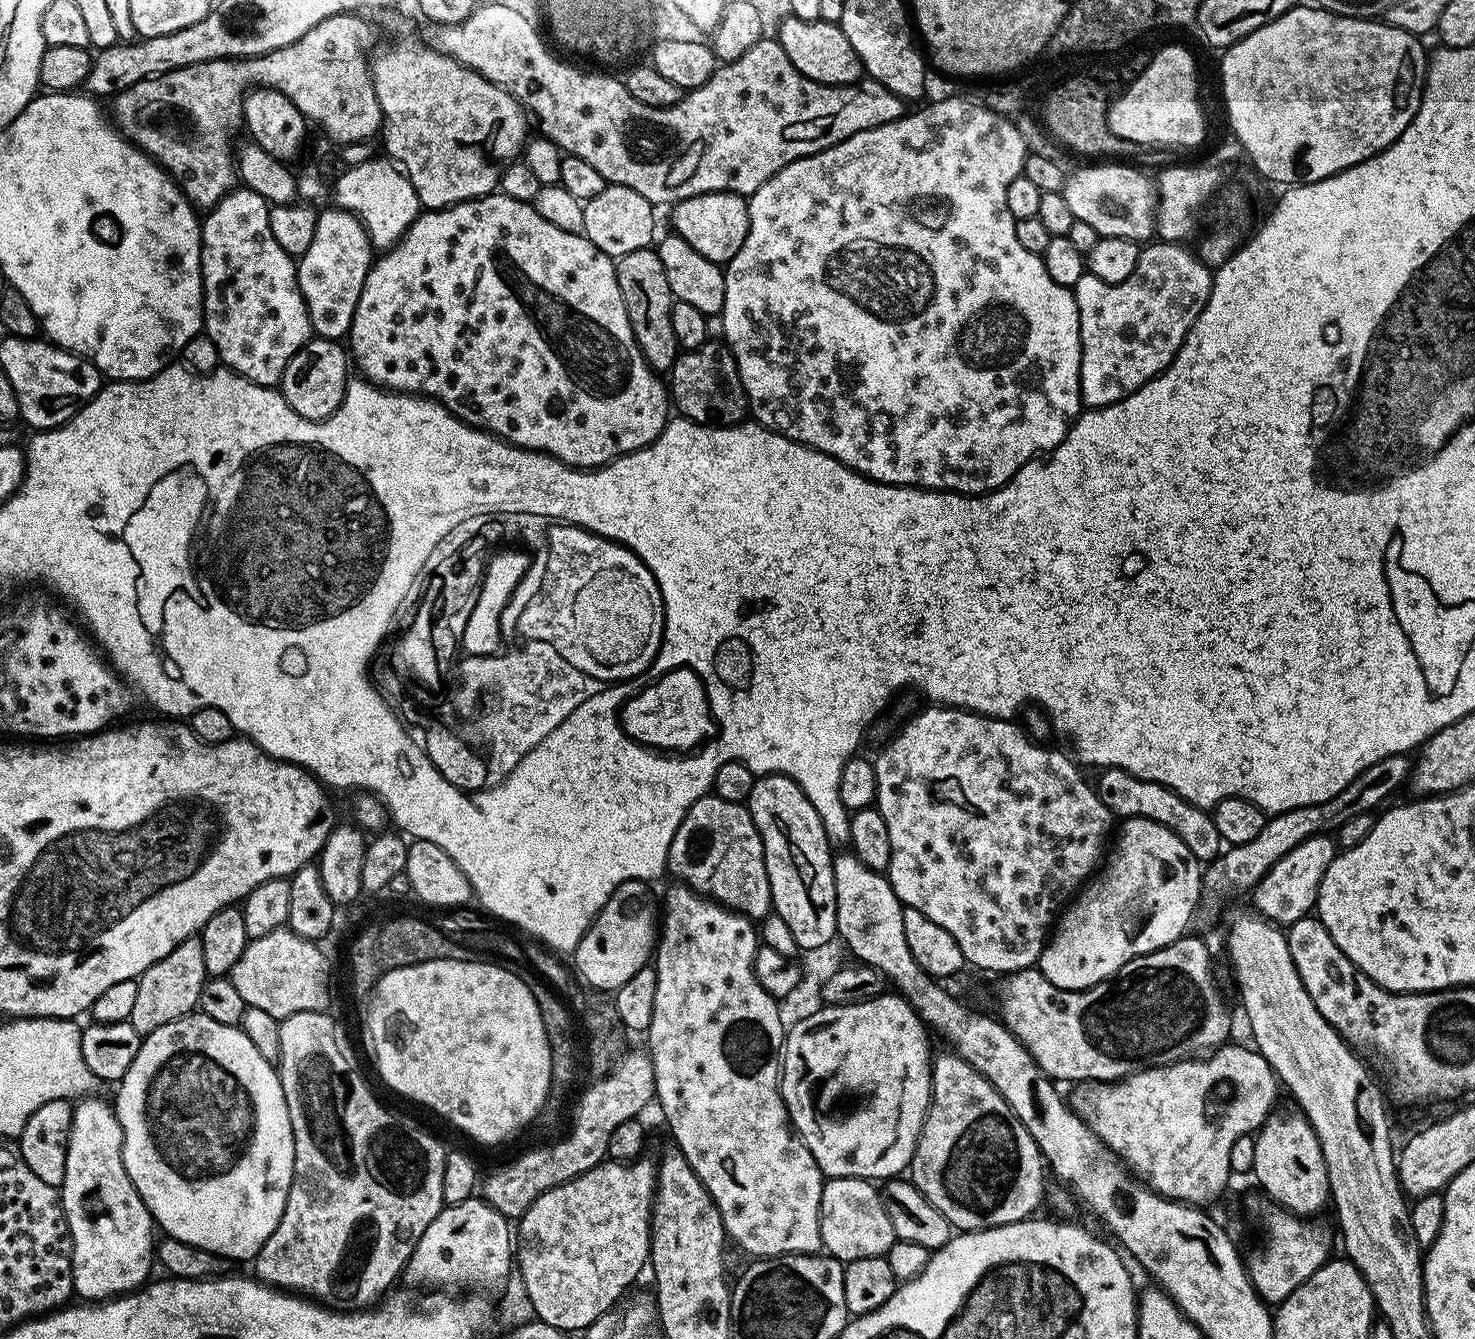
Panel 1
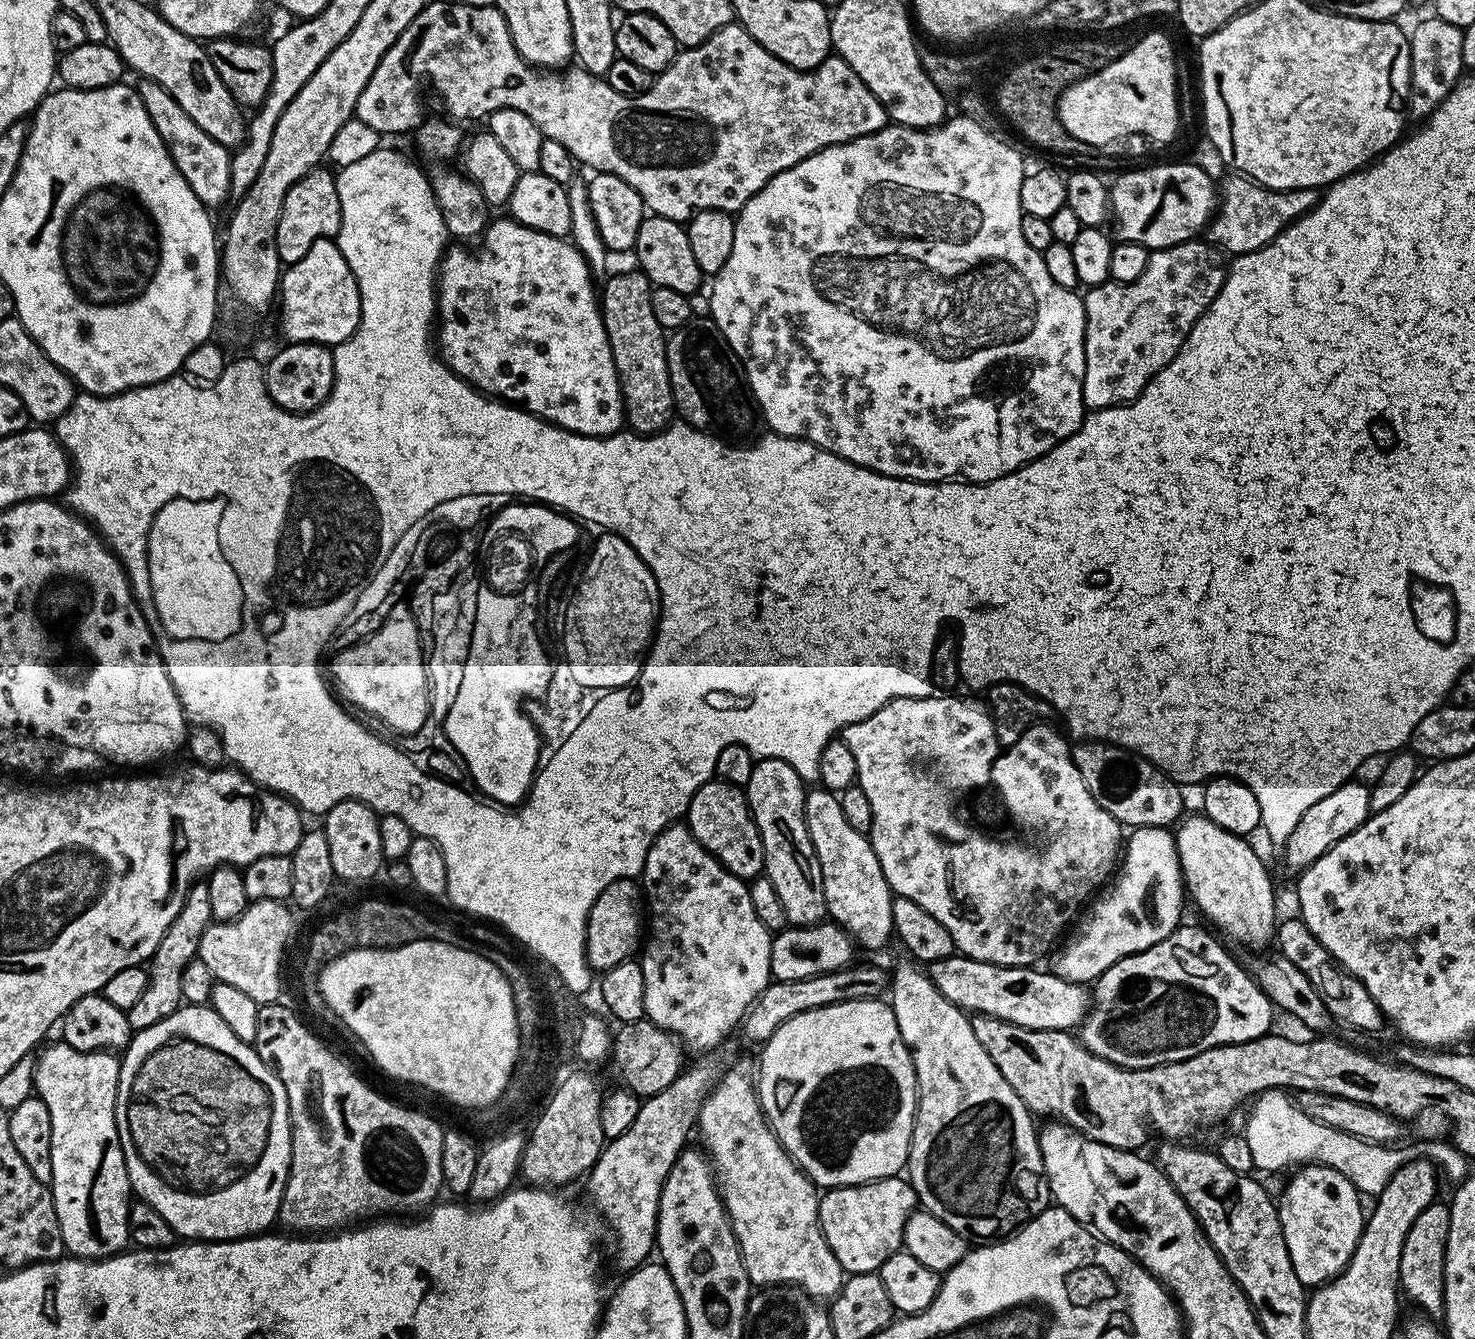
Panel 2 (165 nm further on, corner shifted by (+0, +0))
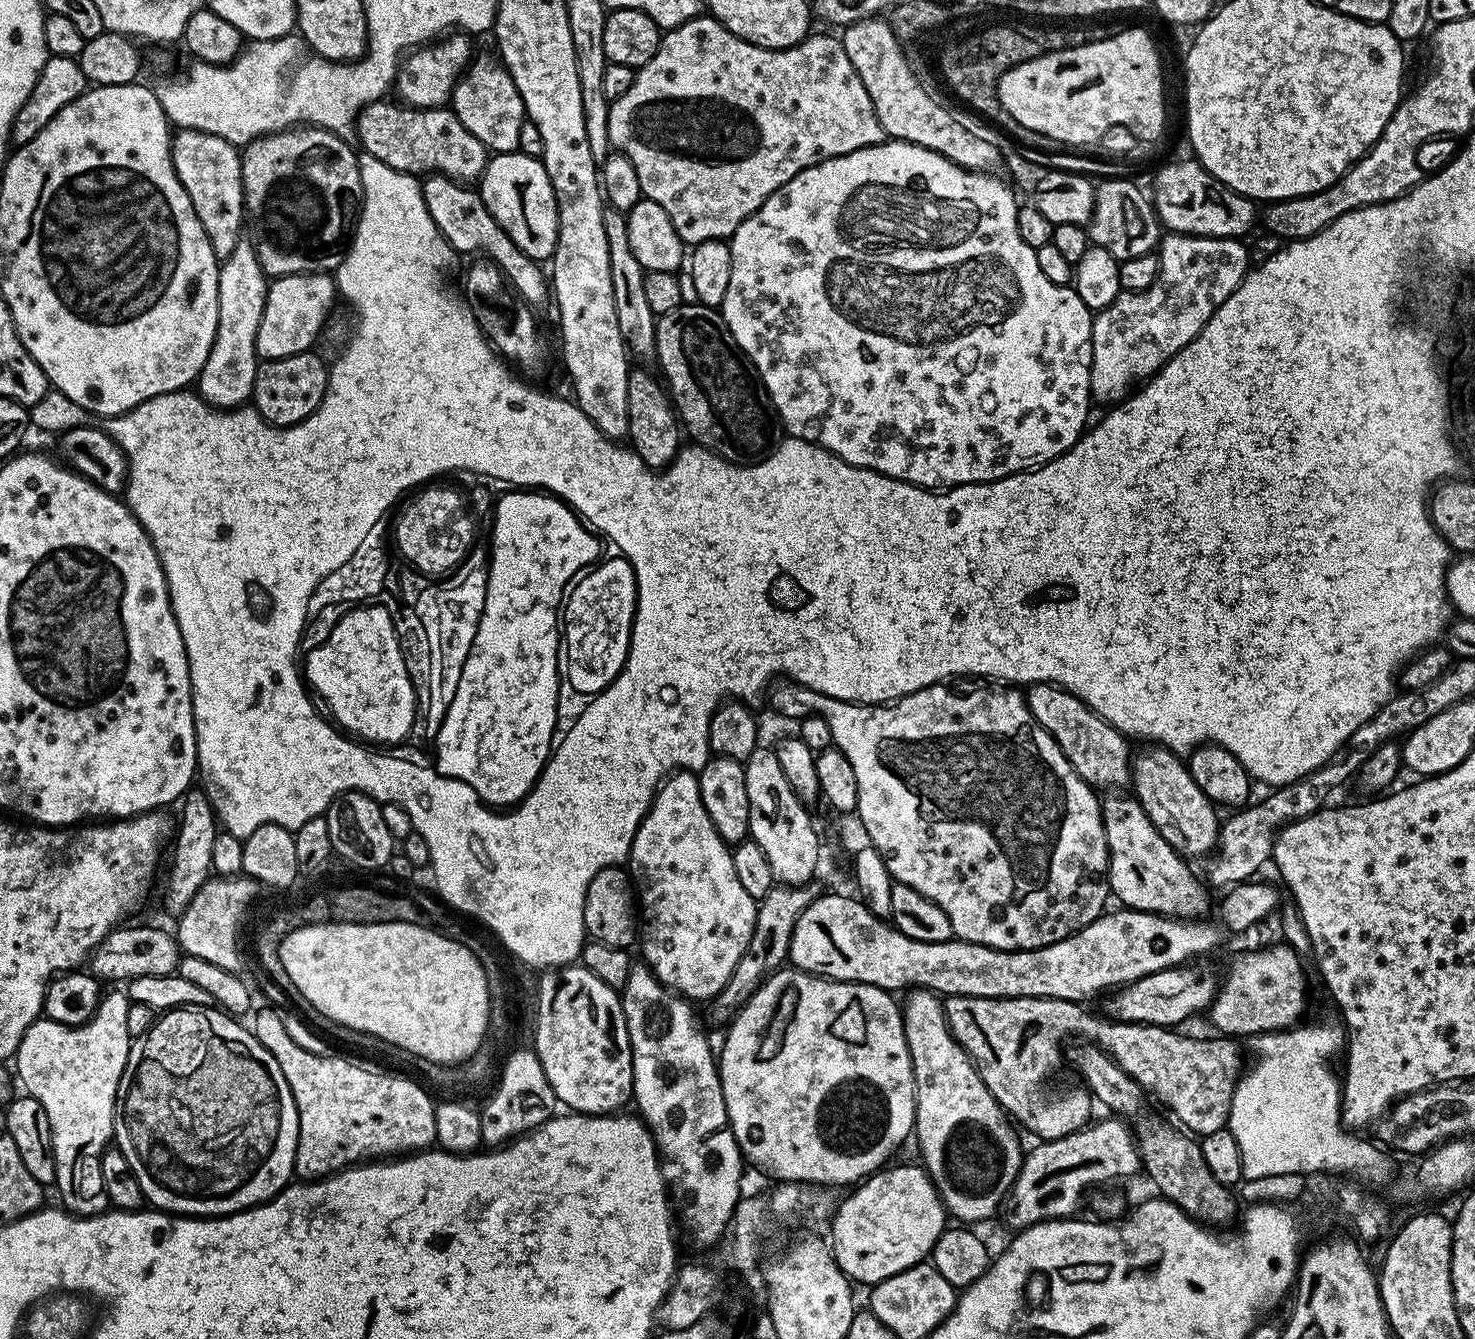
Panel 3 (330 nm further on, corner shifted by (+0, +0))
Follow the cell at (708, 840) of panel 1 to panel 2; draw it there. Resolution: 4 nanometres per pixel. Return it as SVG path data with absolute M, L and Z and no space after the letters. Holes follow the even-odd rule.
M713 778L696 791L688 807L688 829L694 838L730 874L751 882L764 871L764 847L758 826L748 808L747 795L737 785Z

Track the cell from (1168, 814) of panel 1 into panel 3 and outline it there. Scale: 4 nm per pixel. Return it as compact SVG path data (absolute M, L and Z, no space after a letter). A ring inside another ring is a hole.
M1033 684L1027 689L1028 708L1036 723L1058 742L1062 754L1074 766L1076 773L1093 789L1124 790L1132 782L1133 753L1128 753L1129 741L1117 728L1110 726L1096 712L1091 712L1077 696L1055 684Z

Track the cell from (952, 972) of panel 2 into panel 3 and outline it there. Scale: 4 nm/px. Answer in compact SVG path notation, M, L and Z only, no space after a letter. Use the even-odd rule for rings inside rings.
M1181 966L1167 968L1158 974L1150 974L1132 984L1125 984L1111 993L1112 1001L1108 1004L1107 1015L1120 1022L1134 1024L1157 1024L1163 1028L1180 1026L1183 1020L1196 1016L1207 1009L1216 998L1218 976L1208 968Z

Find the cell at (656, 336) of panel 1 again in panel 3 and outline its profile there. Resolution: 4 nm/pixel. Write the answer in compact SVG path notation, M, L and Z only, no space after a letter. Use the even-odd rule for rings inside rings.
M644 366L636 367L633 367L628 374L628 434L626 440L631 451L636 452L638 458L642 458L642 462L646 462L648 468L663 470L675 460L676 453L682 447L678 413L665 385L658 379L657 373L647 372L644 369L647 367Z

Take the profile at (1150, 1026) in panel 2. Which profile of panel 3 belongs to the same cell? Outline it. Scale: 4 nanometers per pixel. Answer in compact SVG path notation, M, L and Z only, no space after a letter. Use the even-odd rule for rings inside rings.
M1277 942L1269 952L1248 952L1240 956L1228 968L1228 977L1223 977L1215 1000L1210 1005L1212 1020L1228 1038L1251 1038L1265 1032L1283 1032L1301 1023L1304 1011L1308 1008L1308 976L1304 973L1301 953L1292 949L1292 945Z

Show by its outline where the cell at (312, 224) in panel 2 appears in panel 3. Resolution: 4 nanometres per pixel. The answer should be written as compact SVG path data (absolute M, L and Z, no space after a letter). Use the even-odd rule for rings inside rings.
M293 126L287 130L265 134L243 145L240 165L242 166L242 182L244 183L244 206L251 224L253 220L250 236L256 245L258 262L262 266L265 276L275 278L278 276L293 276L299 272L324 272L337 263L338 253L341 251L346 237L353 231L354 221L357 219L362 199L360 195L360 161L357 153L352 153L351 146L344 139L343 135L329 132L326 128Z

